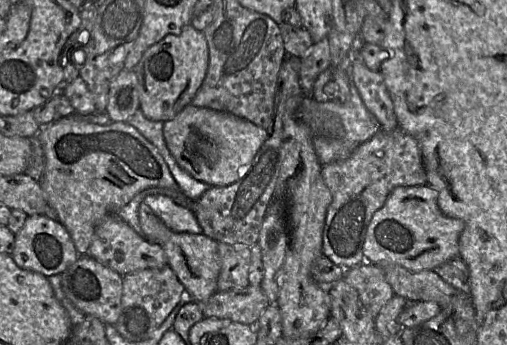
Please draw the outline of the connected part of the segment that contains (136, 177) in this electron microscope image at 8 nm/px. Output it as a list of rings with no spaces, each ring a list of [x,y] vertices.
[[[66,116],[43,127],[37,137],[45,154],[45,169],[39,184],[80,256],[87,255],[96,226],[106,216],[117,214],[137,194],[149,188],[179,189],[158,149],[127,122],[99,125]]]

